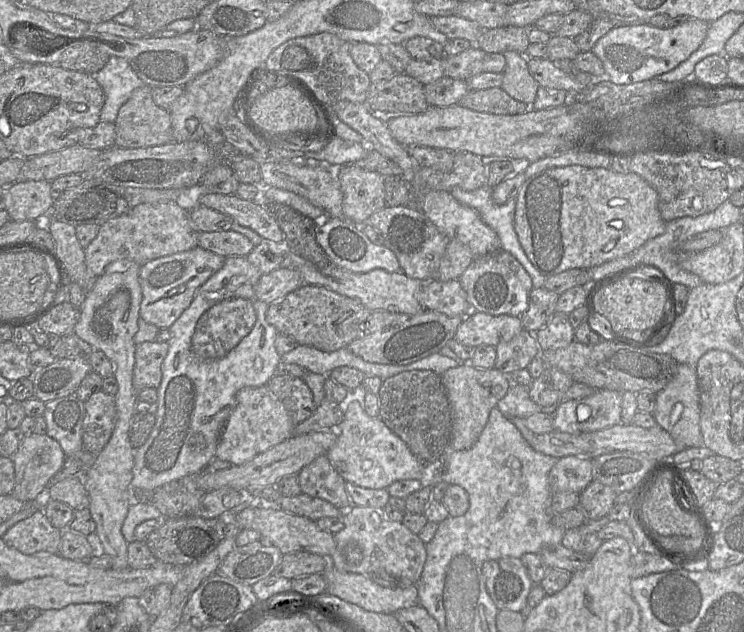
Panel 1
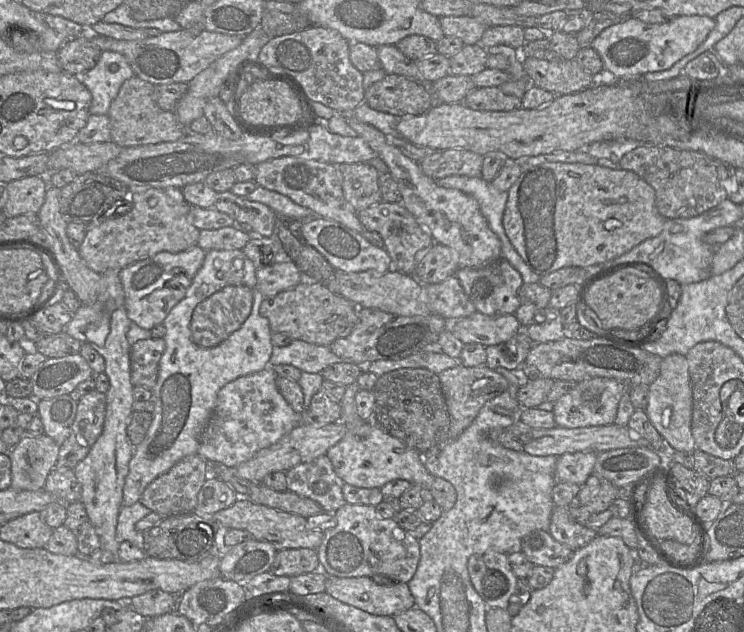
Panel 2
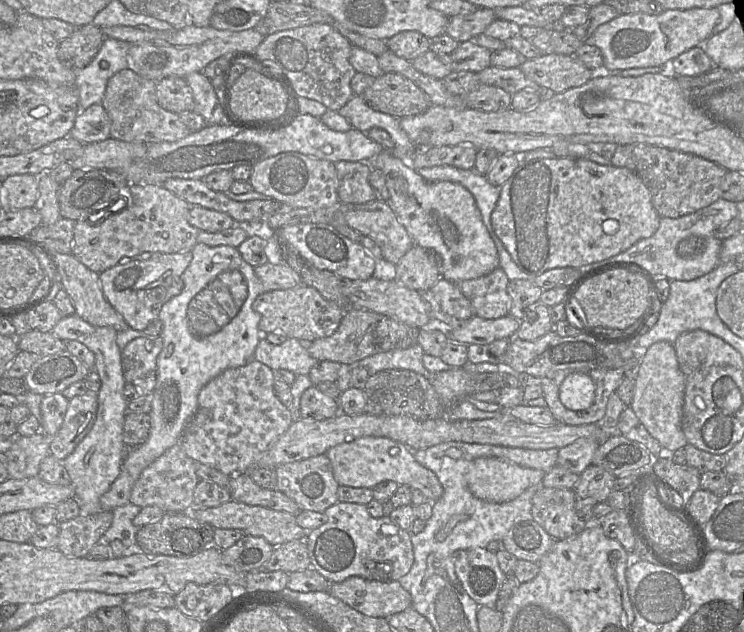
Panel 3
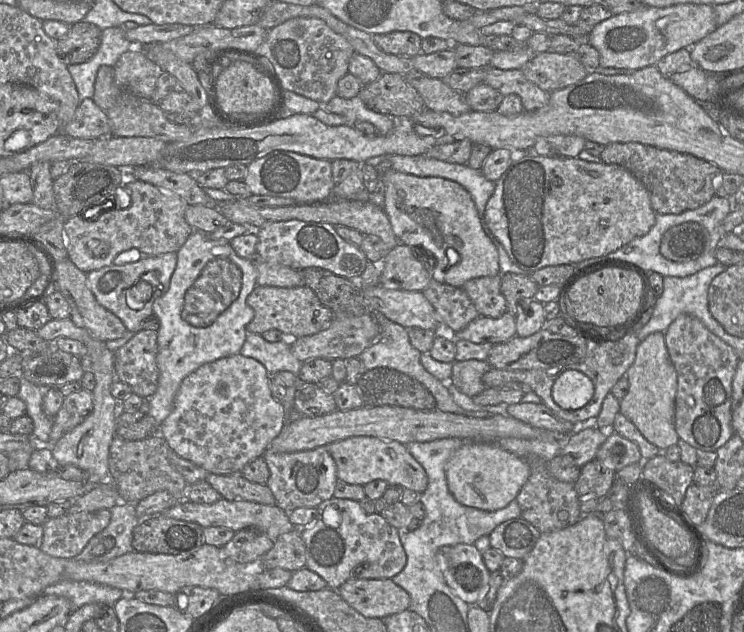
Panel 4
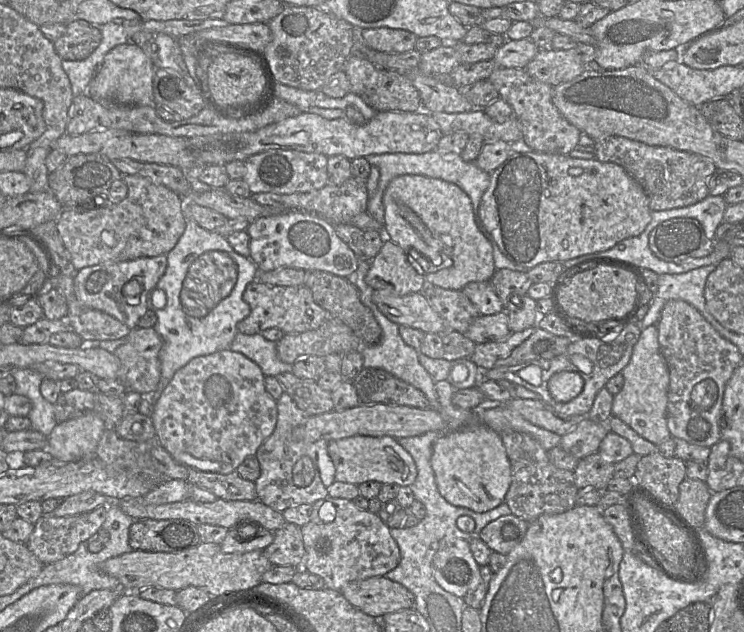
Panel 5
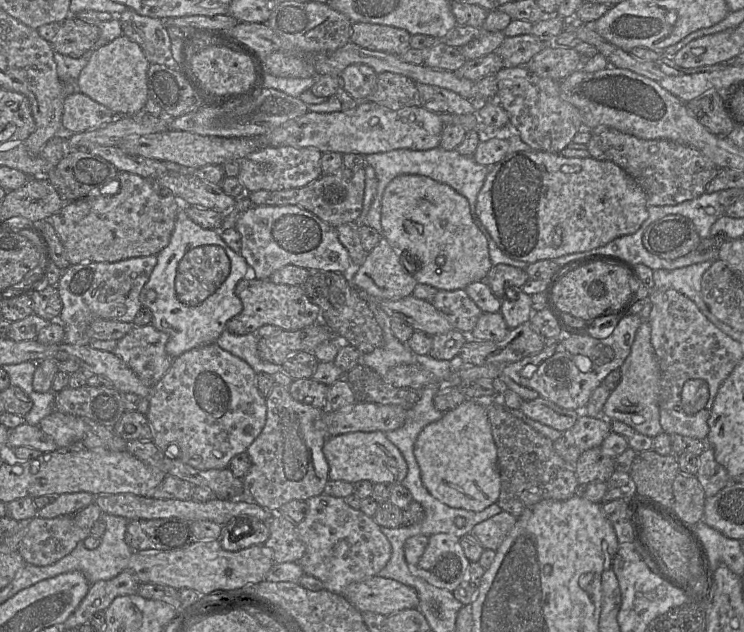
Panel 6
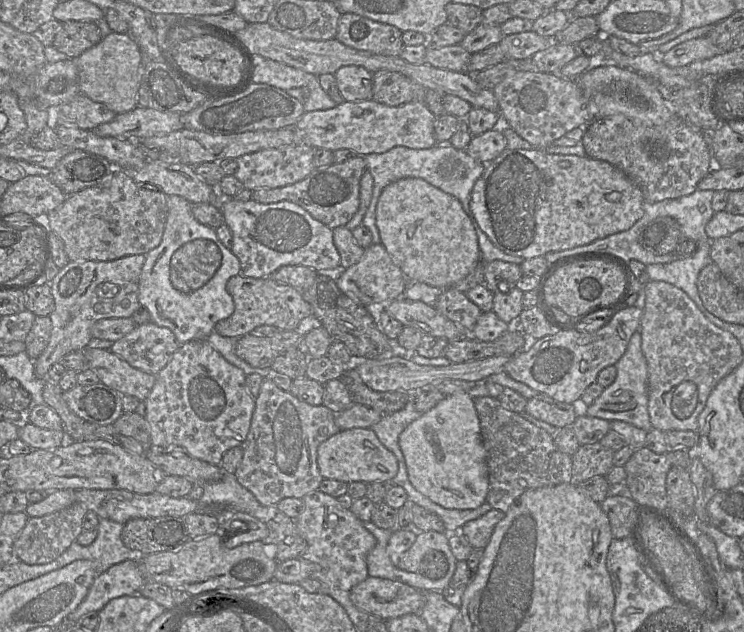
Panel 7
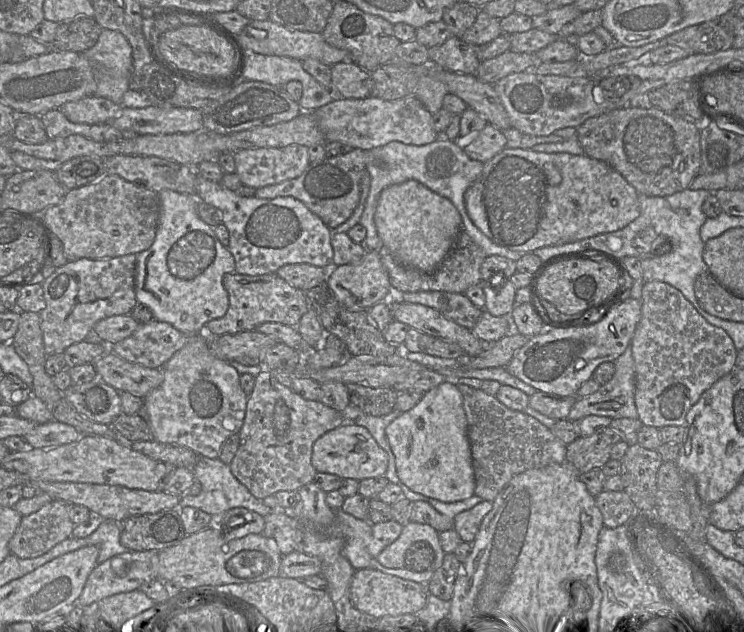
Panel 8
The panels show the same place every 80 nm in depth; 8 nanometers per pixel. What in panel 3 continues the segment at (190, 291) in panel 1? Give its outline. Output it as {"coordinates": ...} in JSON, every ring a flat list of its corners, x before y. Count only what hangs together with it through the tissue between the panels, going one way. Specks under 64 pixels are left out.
{"coordinates":[[185,251,153,253,120,263,99,274,103,293,129,327,144,331,150,322,159,317,162,306,182,291,184,283,181,276,191,260,191,251]]}

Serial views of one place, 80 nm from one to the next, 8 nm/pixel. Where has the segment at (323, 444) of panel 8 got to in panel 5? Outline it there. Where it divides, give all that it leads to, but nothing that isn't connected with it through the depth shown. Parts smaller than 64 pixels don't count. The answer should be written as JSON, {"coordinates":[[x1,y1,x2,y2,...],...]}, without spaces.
{"coordinates":[[356,435,328,443,328,453,335,465,335,480,359,485,366,481,411,486,417,477,413,457,391,436]]}

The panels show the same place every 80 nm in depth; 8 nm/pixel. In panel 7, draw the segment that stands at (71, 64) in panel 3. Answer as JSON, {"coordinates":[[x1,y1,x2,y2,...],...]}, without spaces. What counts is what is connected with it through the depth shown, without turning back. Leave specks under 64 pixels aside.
{"coordinates":[[71,20,60,22,52,46,70,59,76,59,97,45,101,39,100,29,96,22]]}

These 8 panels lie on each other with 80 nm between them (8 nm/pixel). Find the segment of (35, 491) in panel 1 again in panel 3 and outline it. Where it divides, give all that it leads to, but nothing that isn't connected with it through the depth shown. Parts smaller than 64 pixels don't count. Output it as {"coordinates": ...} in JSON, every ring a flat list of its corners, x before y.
{"coordinates":[[42,432,27,437,16,437,13,446,5,453,9,478,38,476,42,460,51,454,50,439]]}

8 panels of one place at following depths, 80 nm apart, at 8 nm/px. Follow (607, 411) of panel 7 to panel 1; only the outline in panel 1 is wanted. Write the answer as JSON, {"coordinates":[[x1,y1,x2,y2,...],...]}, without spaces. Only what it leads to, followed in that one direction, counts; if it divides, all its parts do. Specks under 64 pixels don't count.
{"coordinates":[[678,364,673,378,661,391,656,393,656,404,652,415,657,425,667,431,675,443,682,443,687,448,703,446,699,426,699,389,695,367]]}

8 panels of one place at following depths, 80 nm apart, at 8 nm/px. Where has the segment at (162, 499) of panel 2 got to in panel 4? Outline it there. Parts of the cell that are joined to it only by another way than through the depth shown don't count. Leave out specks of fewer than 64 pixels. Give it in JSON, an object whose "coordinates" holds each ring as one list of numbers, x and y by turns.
{"coordinates":[[160,434,137,441,127,441,115,435,109,448,109,480,117,489,120,501,136,505,158,491,167,491,179,500,187,499,188,484,170,464,169,450,171,449,168,443]]}

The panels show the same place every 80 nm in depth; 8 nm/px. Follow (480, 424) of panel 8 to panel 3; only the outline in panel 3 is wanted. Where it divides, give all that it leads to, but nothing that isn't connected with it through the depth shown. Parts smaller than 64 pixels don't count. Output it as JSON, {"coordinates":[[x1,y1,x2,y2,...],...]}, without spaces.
{"coordinates":[[543,486,532,498,532,520,555,540,571,538,588,526,577,516,575,503,575,490]]}

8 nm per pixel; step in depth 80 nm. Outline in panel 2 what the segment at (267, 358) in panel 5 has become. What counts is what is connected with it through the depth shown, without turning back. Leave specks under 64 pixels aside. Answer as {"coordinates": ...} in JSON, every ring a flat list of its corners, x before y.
{"coordinates":[[292,340,288,345,273,345,269,365,271,367,286,364,292,365,307,373,320,373,329,365,344,362,335,355,329,346,308,343,303,340]]}

